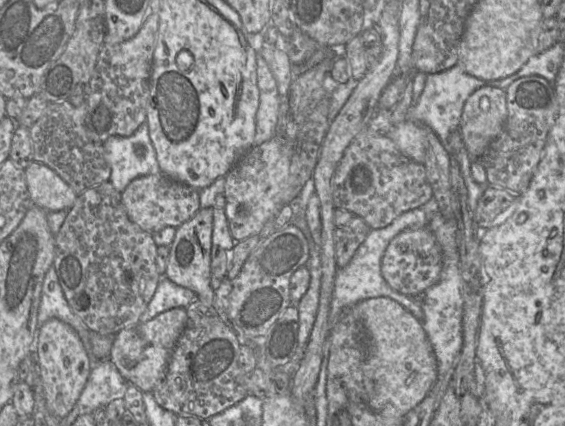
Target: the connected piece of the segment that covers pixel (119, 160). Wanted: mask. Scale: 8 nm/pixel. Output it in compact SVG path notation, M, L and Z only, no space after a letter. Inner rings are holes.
M147 120L142 123L133 135L129 137L111 136L104 143L105 157L110 165L111 174L109 181L120 193L137 177L160 174L160 167L156 159L156 152L151 143ZM140 144L145 148L143 157L134 153L134 145Z

